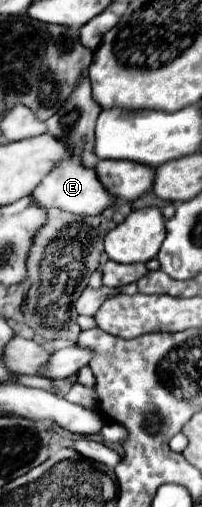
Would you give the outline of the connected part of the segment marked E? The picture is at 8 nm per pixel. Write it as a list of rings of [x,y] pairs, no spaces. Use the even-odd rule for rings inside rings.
[[[63,159],[55,163],[55,167],[45,175],[45,179],[33,189],[31,197],[35,203],[39,203],[45,209],[59,207],[63,211],[77,213],[77,215],[97,215],[115,203],[113,197],[101,187],[95,169],[85,169],[81,167],[81,163],[75,163],[73,159]]]

